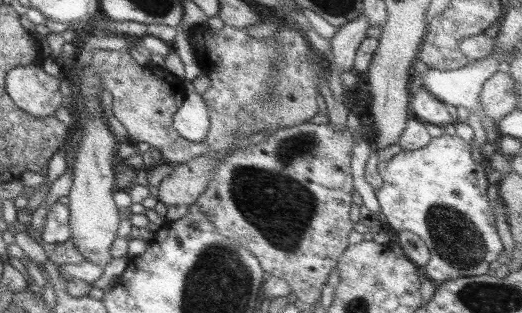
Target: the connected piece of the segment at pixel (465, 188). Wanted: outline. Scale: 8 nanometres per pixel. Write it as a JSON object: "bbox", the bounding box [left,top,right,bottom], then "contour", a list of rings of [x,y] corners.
{"bbox":[375,135,503,285],"contour":[[[453,135],[433,137],[425,147],[415,151],[399,151],[391,159],[377,165],[381,175],[381,189],[375,191],[379,213],[383,221],[393,227],[393,231],[411,231],[415,233],[429,249],[431,257],[427,265],[421,267],[421,275],[429,279],[433,285],[443,285],[447,281],[459,277],[479,277],[489,271],[489,263],[497,259],[503,251],[501,241],[495,233],[493,221],[495,215],[489,211],[487,203],[487,187],[493,181],[489,173],[483,171],[479,163],[475,163],[469,155],[469,143]]]}

